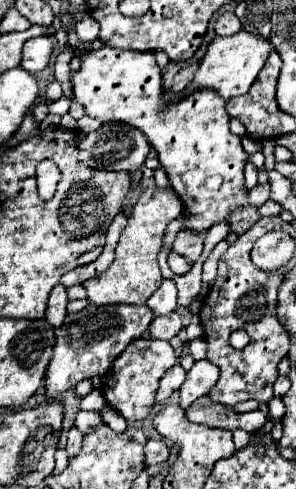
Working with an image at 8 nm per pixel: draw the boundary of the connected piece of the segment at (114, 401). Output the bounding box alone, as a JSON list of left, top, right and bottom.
[101,338,177,422]

